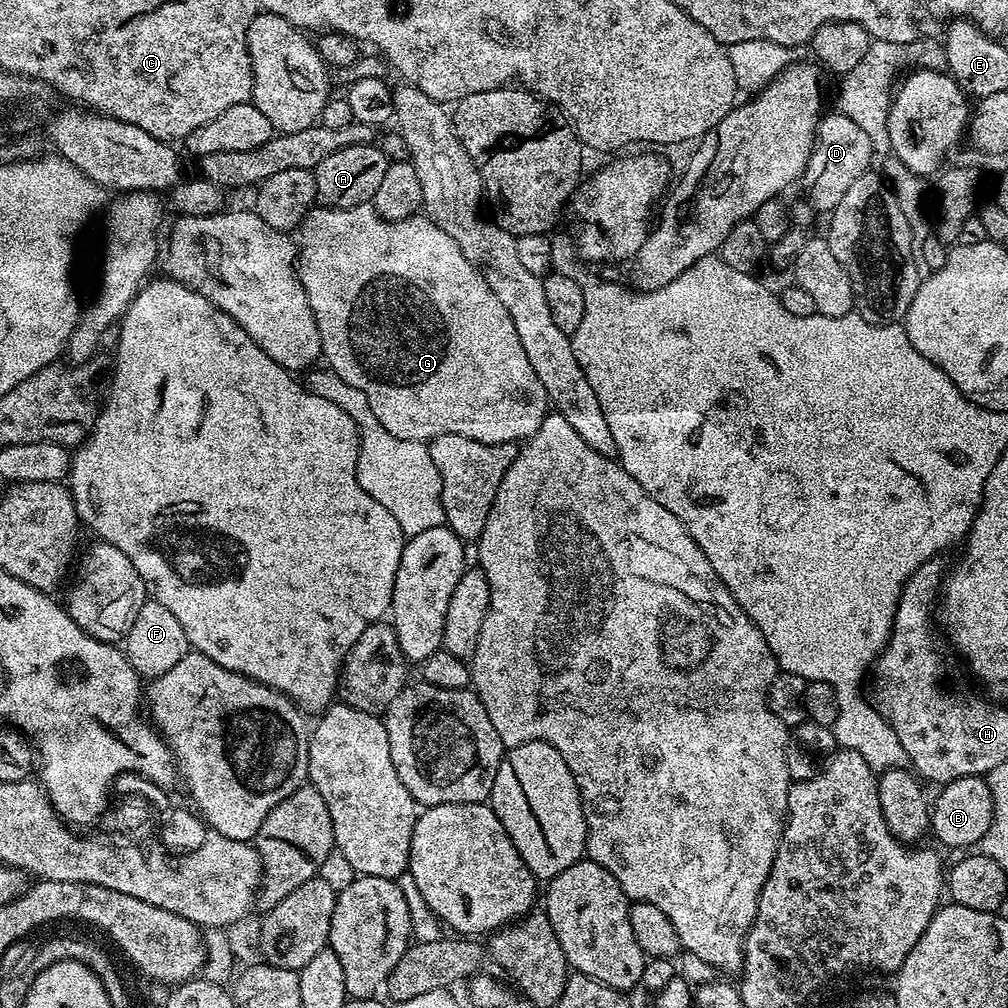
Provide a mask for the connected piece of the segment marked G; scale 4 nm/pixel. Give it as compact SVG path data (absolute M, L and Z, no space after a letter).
M371 203L350 206L349 208L313 207L304 215L298 229L298 255L296 257L296 276L300 279L302 290L310 302L310 310L314 314L314 322L320 335L320 351L322 360L332 369L342 382L350 382L350 386L362 390L366 394L366 402L378 418L378 422L390 434L403 440L427 442L438 434L462 434L462 438L474 438L474 442L487 444L516 444L533 436L542 426L545 416L549 415L550 405L546 390L542 390L542 382L538 382L538 374L530 367L526 359L526 350L522 350L522 342L518 338L518 330L514 330L514 321L502 302L490 286L466 262L462 250L458 250L454 238L450 238L443 230L438 230L434 222L423 214L417 214L405 220L384 220L376 213Z

